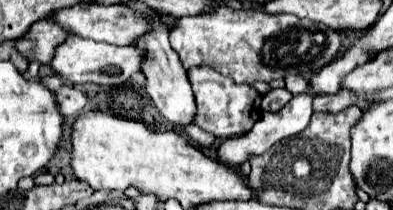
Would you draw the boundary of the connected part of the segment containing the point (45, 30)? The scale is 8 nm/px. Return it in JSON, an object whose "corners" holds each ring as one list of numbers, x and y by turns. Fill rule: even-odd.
{"corners":[[44,19,34,23,28,35,20,37,20,49,28,55,28,61,40,61,42,65,50,63,58,45,62,45,70,33,62,29,54,19]]}

